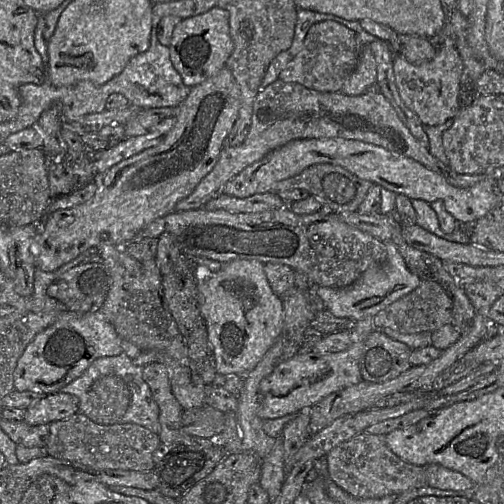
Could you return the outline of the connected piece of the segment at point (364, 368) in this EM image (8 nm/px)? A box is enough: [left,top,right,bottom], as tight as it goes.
[360,329,412,383]

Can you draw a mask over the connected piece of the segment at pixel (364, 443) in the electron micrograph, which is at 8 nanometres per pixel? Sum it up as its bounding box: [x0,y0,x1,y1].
[326,433,427,498]

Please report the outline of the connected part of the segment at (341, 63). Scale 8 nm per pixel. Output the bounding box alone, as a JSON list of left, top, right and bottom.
[278,21,363,92]

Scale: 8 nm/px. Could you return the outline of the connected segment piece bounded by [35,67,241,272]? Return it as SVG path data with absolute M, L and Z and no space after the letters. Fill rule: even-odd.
M224 67L213 77L190 89L180 105L180 112L173 128L161 143L125 159L95 179L98 189L92 199L72 208L51 213L44 223L39 222L35 241L37 269L51 272L75 259L83 251L101 243L122 246L131 242L138 233L157 218L175 211L176 204L189 196L201 180L214 168L223 149L223 142L230 134L241 107L241 91L230 69Z

